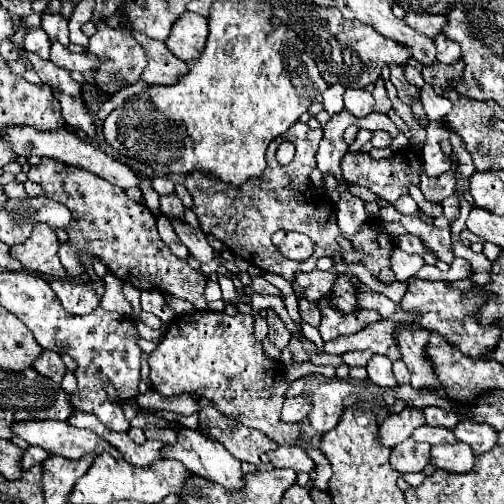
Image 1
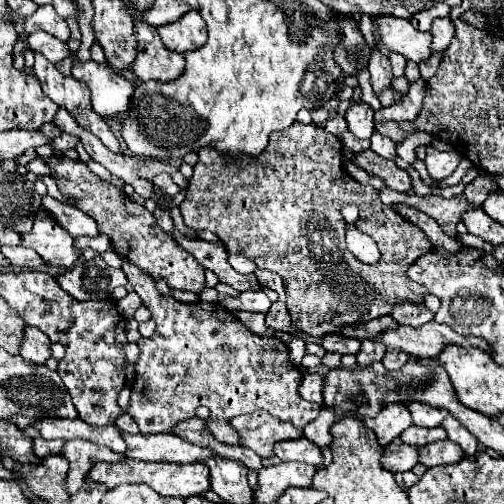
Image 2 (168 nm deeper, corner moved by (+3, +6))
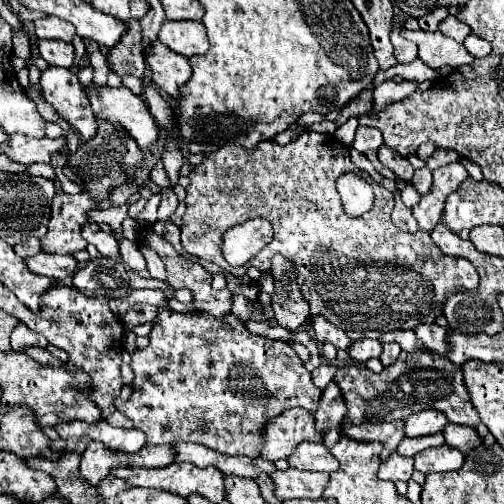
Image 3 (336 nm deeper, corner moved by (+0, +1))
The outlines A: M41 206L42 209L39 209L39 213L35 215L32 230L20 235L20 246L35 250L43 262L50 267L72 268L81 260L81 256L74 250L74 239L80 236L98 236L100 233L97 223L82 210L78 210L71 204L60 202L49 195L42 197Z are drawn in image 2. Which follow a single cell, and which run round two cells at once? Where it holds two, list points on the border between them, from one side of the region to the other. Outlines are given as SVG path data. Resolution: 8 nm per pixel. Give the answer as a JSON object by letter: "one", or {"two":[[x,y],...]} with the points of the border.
{"A":{"two":[[42,210],[45,210],[73,239]]}}

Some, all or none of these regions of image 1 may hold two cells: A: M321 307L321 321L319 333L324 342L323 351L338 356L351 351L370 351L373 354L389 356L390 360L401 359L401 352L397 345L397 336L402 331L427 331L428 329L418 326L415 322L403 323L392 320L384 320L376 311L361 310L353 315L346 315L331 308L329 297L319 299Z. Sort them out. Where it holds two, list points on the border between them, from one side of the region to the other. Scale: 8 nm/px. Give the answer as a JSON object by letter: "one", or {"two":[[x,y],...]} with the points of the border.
{"A":{"two":[[382,319],[370,322],[358,331],[348,335],[339,335],[324,343]]}}

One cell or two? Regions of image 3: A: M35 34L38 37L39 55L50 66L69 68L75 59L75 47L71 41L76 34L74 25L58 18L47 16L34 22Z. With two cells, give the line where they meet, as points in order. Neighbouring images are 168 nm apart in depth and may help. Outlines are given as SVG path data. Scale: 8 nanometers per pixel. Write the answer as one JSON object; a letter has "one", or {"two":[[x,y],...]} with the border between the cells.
{"A":{"two":[[39,40],[60,39],[70,43]]}}

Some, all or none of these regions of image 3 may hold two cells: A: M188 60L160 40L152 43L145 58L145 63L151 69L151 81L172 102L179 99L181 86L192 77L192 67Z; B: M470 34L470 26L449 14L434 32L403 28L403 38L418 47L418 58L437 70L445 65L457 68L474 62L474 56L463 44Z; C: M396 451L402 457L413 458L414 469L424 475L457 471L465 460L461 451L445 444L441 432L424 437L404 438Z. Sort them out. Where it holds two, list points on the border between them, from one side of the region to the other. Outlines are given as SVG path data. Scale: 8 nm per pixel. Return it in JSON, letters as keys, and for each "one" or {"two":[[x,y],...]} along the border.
{"A":"one","B":{"two":[[438,30],[450,37],[462,43]]},"C":{"two":[[444,444],[425,448],[412,457]]}}

